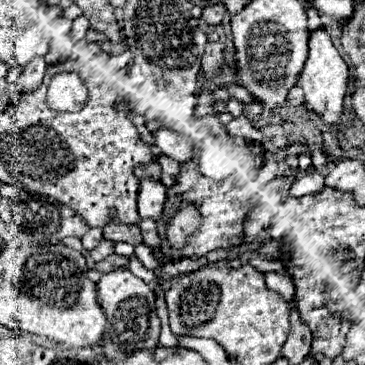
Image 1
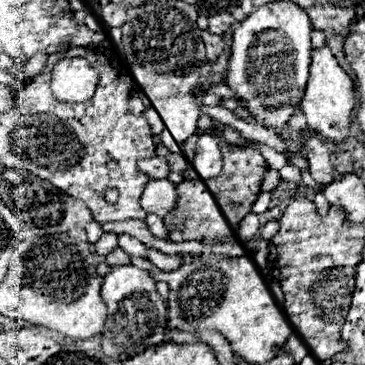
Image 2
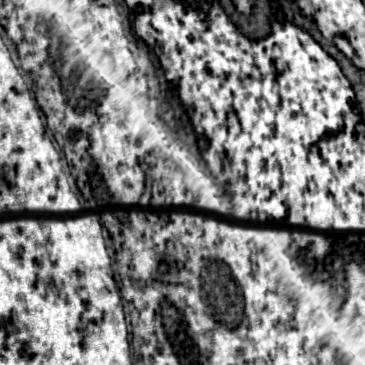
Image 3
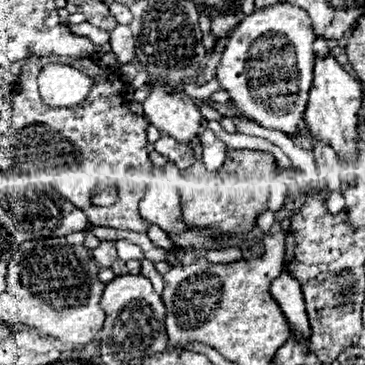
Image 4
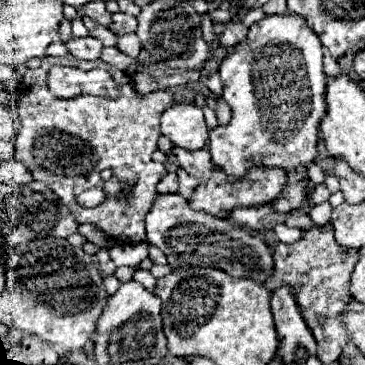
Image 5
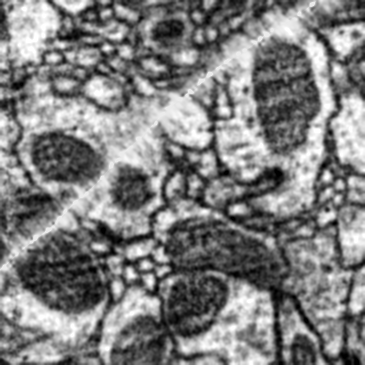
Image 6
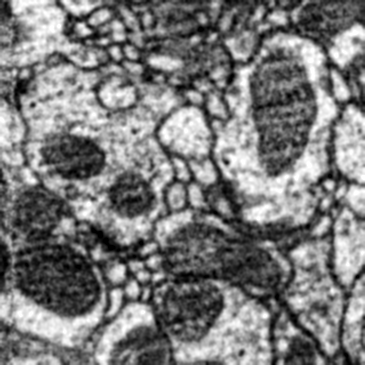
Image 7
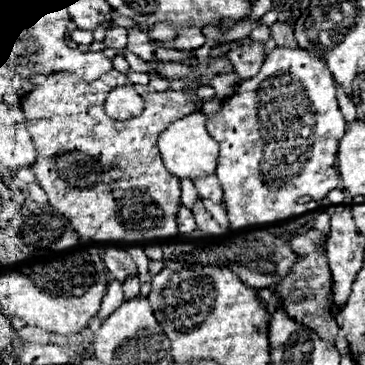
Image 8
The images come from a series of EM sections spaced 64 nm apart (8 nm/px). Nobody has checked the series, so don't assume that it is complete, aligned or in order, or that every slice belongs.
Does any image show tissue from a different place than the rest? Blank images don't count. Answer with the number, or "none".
3

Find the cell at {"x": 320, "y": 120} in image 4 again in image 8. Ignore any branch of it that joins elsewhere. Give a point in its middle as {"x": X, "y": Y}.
{"x": 364, "y": 164}

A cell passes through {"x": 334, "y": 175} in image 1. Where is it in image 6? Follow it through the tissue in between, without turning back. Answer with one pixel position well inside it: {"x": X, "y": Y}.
{"x": 358, "y": 225}

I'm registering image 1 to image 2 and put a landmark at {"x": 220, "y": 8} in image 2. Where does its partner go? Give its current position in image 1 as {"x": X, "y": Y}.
{"x": 219, "y": 2}

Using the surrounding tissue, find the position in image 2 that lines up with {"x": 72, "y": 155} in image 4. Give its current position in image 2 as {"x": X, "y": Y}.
{"x": 83, "y": 149}

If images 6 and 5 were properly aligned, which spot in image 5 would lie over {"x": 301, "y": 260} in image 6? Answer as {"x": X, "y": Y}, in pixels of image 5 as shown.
{"x": 297, "y": 263}

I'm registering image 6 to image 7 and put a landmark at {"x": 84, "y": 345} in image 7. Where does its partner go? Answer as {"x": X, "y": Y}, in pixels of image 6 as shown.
{"x": 88, "y": 342}

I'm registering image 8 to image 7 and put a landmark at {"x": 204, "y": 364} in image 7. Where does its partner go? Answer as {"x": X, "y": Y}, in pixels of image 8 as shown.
{"x": 202, "y": 356}

